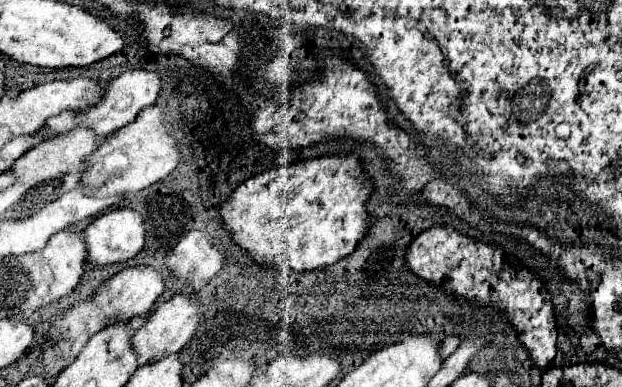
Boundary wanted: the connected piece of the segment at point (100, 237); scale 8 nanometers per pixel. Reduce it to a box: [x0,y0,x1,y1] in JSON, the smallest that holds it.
[83,209,145,265]

